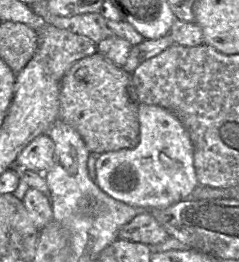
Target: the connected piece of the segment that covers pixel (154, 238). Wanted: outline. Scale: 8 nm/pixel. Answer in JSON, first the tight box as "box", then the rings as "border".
{"box":[118,214,170,245],"border":[[[152,214],[135,216],[131,221],[122,226],[118,232],[118,238],[145,245],[162,243],[168,237],[170,235]]]}

